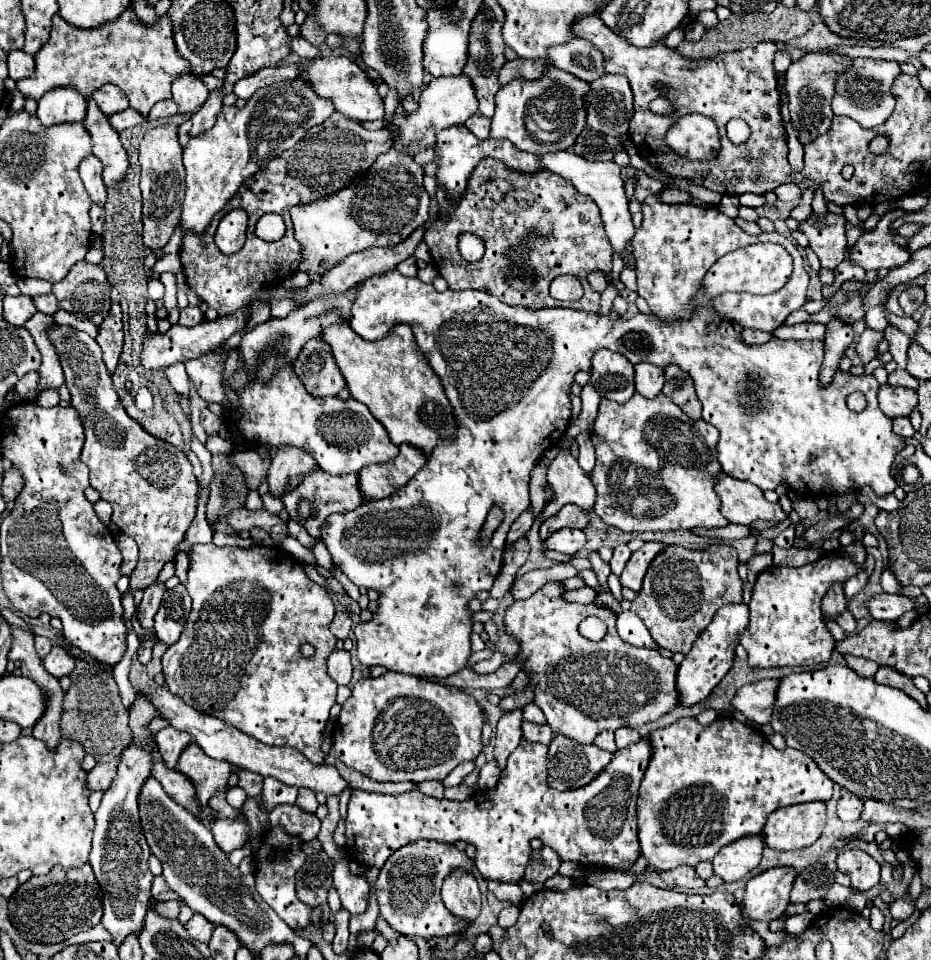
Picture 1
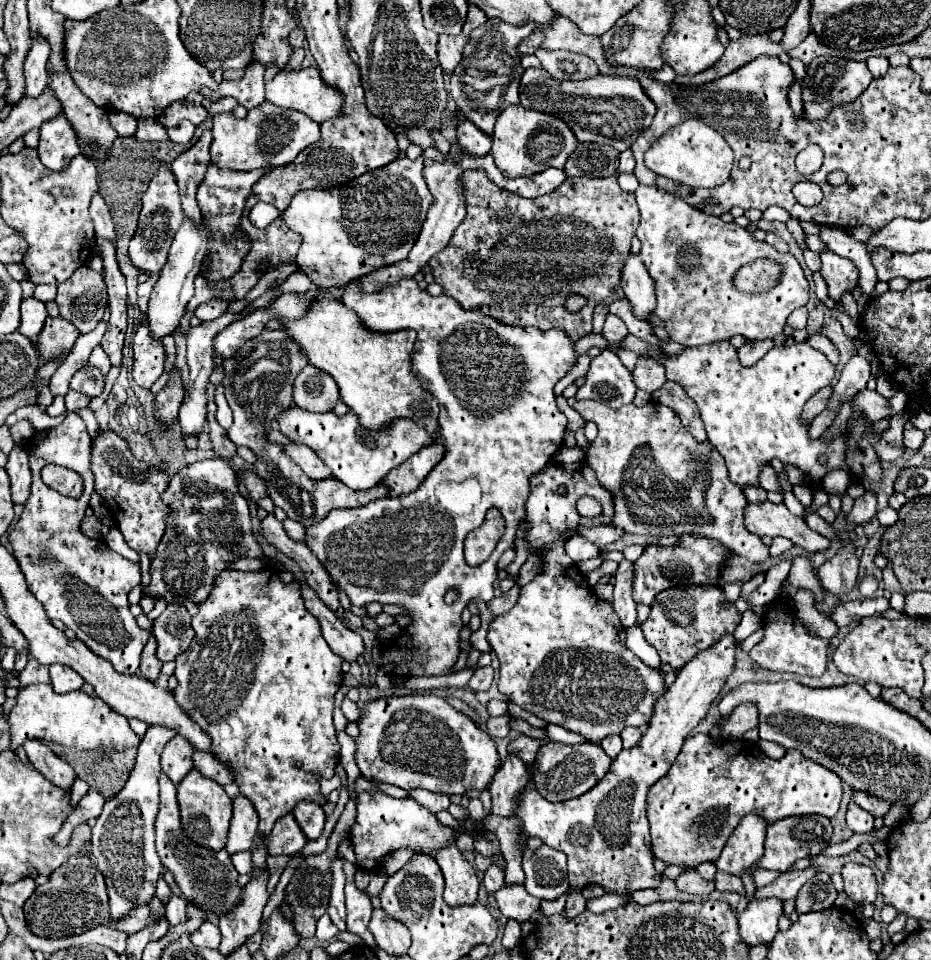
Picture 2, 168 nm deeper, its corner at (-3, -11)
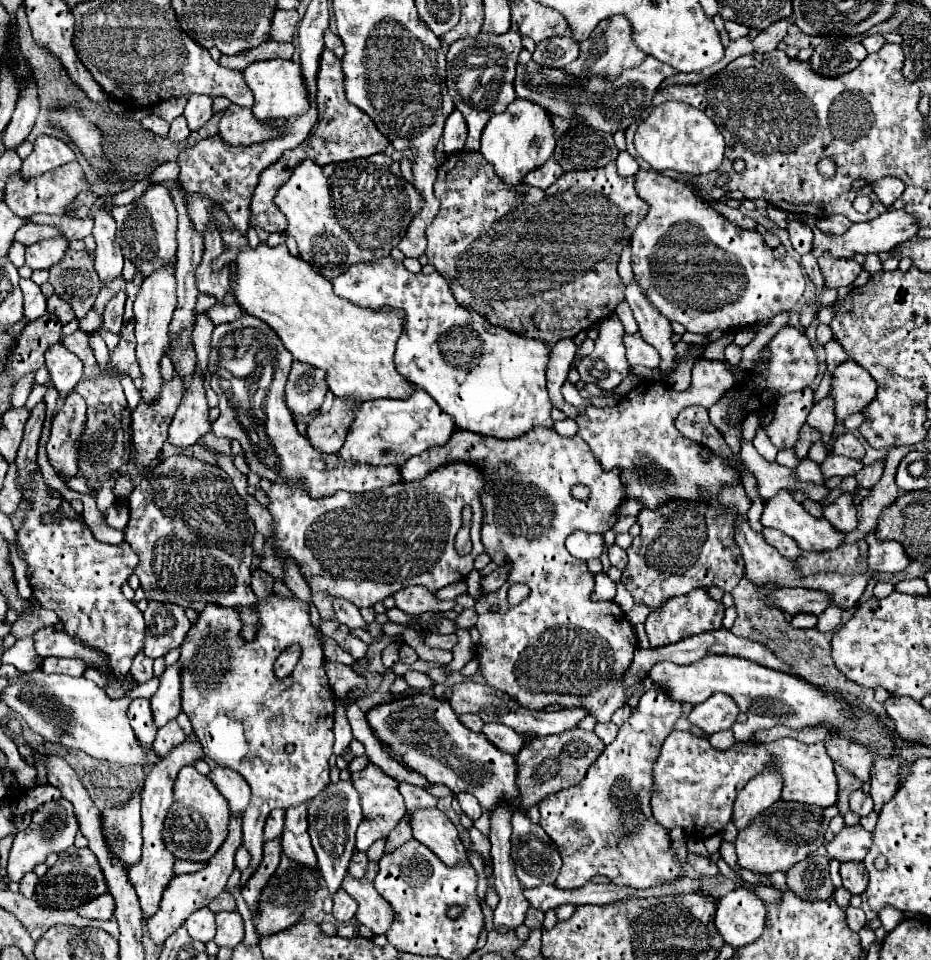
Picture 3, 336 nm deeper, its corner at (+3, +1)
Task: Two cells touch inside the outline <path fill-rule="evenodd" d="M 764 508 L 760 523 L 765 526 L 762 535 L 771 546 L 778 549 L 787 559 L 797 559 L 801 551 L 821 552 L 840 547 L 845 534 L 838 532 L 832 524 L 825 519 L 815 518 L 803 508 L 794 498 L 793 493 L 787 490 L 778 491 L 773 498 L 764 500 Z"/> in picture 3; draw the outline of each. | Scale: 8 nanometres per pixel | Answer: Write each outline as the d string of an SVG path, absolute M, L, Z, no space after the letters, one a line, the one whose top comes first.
M787 490L778 491L773 498L768 498L764 501L764 508L760 518L762 526L779 530L779 532L784 532L787 536L791 536L801 551L829 551L842 545L845 534L833 528L825 517L819 519L809 514L803 508L802 503L799 504L793 498L793 493L787 492Z
M764 527L761 533L765 537L766 542L778 549L785 558L797 559L799 557L801 549L791 536L769 527Z

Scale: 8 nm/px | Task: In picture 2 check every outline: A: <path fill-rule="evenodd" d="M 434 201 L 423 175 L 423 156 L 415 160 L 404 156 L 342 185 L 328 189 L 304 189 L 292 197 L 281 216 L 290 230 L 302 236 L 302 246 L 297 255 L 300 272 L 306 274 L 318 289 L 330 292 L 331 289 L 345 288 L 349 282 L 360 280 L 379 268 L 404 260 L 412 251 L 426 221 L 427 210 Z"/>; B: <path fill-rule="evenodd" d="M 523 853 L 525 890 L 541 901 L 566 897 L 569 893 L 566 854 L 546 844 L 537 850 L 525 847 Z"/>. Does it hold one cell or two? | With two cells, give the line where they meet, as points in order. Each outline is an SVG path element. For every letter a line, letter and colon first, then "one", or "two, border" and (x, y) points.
A: one
B: one

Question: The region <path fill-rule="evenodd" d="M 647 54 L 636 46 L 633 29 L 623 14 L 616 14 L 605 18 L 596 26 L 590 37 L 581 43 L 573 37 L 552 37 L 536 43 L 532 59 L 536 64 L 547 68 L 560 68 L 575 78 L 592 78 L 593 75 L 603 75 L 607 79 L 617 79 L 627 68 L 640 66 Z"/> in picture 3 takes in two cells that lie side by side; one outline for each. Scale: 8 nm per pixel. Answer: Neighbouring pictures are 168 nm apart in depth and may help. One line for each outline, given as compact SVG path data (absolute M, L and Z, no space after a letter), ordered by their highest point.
M616 14L605 18L596 26L590 37L580 43L580 52L577 60L566 65L563 69L567 75L575 78L592 78L593 75L603 75L607 79L617 79L622 71L627 68L640 66L647 54L636 46L633 38L633 29L623 14Z
M552 37L536 43L531 60L543 67L563 69L577 60L579 52L580 43L573 37Z

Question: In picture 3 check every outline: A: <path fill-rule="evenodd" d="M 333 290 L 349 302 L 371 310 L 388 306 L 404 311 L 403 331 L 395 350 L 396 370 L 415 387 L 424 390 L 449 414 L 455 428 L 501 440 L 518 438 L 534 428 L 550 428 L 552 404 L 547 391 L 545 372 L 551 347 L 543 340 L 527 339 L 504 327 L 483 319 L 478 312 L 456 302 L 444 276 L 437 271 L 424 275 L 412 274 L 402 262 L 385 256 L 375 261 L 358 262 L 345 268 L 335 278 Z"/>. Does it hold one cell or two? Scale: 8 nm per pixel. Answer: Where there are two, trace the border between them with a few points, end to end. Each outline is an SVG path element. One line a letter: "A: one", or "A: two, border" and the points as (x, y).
A: one

